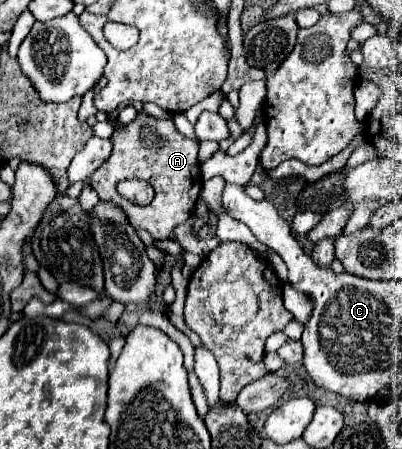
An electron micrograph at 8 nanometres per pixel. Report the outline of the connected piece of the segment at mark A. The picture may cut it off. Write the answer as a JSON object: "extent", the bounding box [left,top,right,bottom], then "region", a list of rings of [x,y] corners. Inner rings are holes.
{"extent":[90,112,202,240],"region":[[[140,112],[132,124],[126,124],[122,130],[116,130],[112,134],[112,144],[114,144],[112,156],[90,178],[92,188],[98,192],[100,200],[112,200],[114,204],[118,204],[126,212],[126,220],[130,220],[134,228],[144,228],[152,234],[152,238],[166,240],[176,224],[182,224],[192,216],[196,200],[202,190],[202,176],[198,166],[198,142],[182,136],[174,126],[172,118],[156,120],[146,112]],[[144,128],[158,136],[160,140],[158,148],[146,148],[140,136]],[[124,178],[142,178],[150,182],[150,186],[156,192],[154,200],[148,206],[134,206],[132,202],[124,200],[116,192],[116,182]]]}

